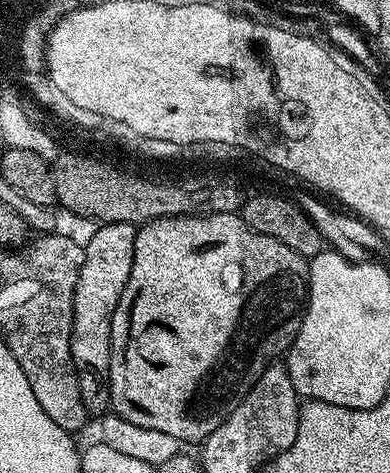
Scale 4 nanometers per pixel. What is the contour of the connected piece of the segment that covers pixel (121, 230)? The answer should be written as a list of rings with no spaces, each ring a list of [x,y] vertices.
[[[108,221],[100,224],[89,243],[83,246],[83,262],[77,275],[77,285],[73,295],[73,321],[71,323],[71,358],[75,364],[75,374],[79,376],[81,399],[88,414],[103,415],[111,404],[109,395],[109,351],[111,350],[111,316],[121,299],[125,283],[129,283],[133,243],[136,226],[130,221]]]

